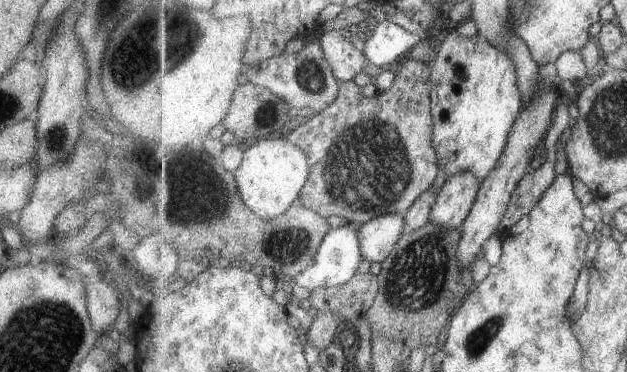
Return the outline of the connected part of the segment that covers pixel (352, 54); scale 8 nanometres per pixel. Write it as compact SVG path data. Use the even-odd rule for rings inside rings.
M340 29L325 31L320 38L320 43L331 68L336 72L341 83L353 81L368 62L361 45Z

